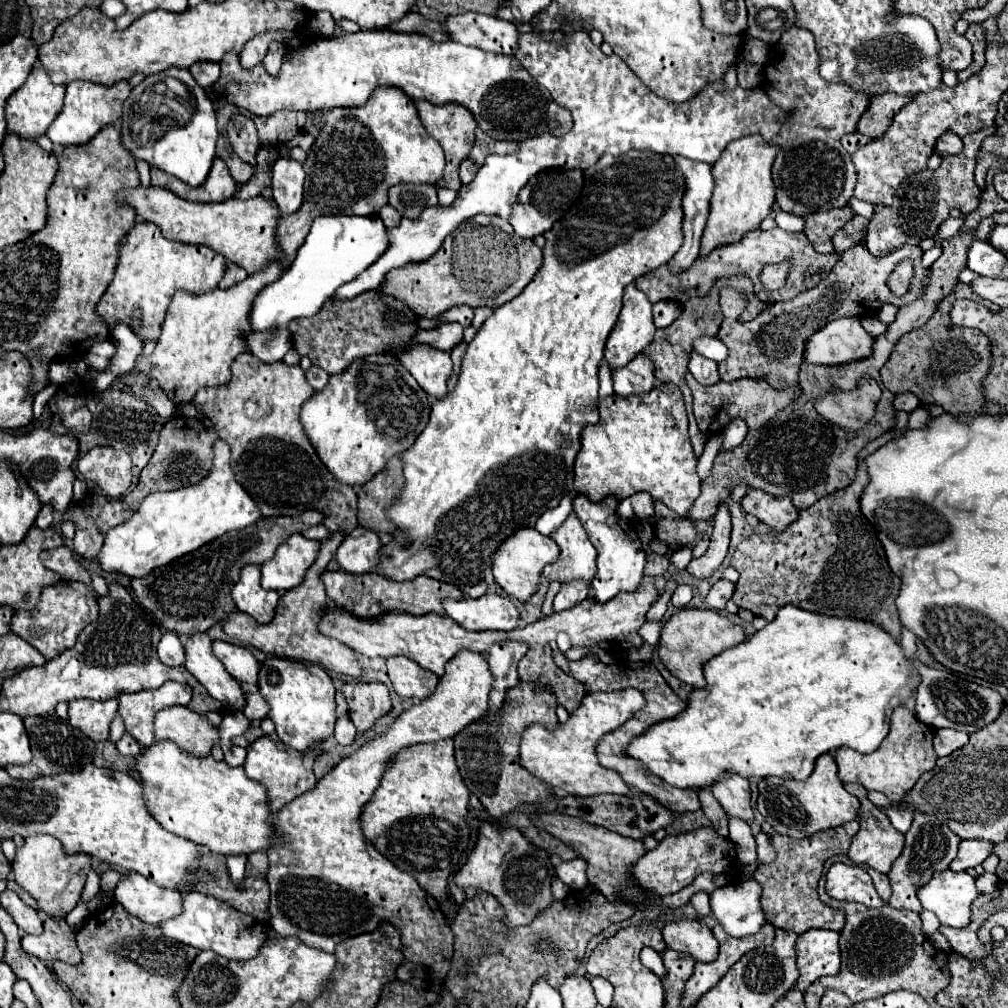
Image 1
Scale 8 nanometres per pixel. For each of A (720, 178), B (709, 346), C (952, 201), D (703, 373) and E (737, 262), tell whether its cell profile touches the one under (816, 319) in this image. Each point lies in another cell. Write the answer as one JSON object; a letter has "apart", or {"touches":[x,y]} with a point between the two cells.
{"A":"apart","B":{"touches":[726,347]},"C":{"touches":[887,253]},"D":{"touches":[718,371]},"E":{"touches":[831,269]}}

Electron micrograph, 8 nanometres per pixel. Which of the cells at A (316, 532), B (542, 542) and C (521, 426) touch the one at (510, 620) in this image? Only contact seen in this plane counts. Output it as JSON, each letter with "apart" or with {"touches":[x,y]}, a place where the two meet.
{"A":"apart","B":{"touches":[510,596]},"C":{"touches":[475,597]}}

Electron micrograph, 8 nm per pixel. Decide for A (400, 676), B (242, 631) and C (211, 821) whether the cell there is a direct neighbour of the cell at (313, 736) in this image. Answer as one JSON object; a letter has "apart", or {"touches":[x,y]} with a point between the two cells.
{"A":"apart","B":{"touches":[300,661]},"C":"apart"}

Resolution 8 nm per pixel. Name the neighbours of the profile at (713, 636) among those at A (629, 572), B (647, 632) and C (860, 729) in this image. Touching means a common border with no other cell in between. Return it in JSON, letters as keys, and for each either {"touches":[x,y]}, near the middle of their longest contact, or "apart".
{"A":"apart","B":{"touches":[659,636]},"C":{"touches":[711,659]}}

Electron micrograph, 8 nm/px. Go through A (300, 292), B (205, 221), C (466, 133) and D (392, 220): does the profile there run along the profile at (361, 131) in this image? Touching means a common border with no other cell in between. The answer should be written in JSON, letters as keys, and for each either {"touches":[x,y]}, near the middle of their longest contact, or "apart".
{"A":{"touches":[327,215]},"B":{"touches":[275,239]},"C":{"touches":[434,139]},"D":{"touches":[381,207]}}

